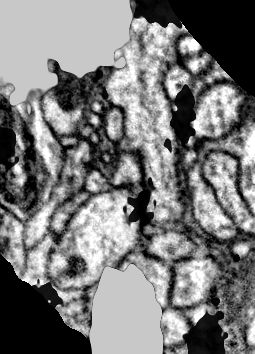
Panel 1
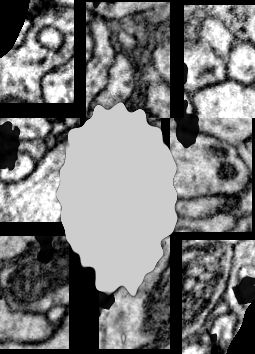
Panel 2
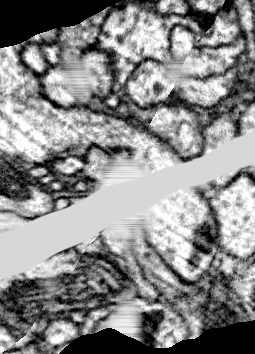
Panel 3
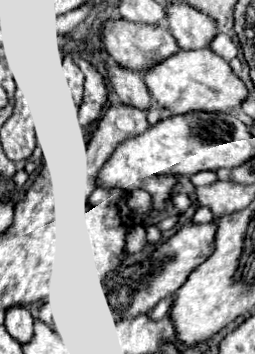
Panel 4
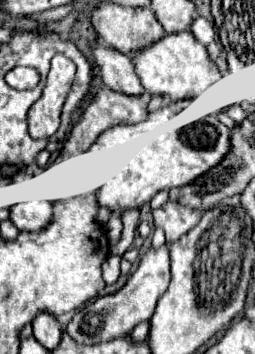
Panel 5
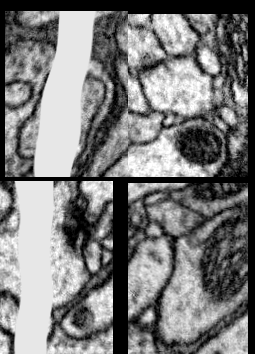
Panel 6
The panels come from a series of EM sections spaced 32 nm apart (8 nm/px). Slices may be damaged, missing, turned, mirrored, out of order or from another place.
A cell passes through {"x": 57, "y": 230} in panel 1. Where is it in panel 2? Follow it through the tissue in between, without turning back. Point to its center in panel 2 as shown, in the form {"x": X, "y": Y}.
{"x": 204, "y": 206}

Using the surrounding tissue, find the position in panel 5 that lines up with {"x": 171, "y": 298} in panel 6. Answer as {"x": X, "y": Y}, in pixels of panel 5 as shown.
{"x": 167, "y": 307}

